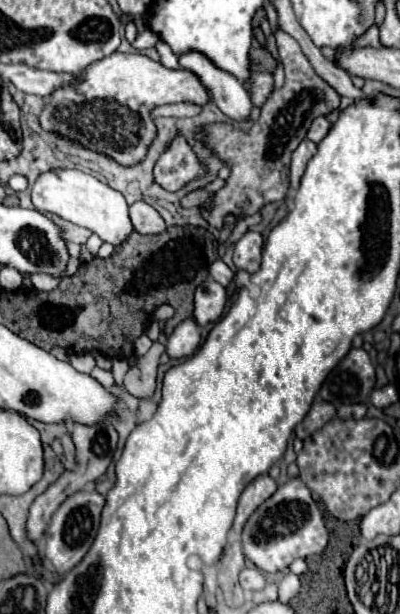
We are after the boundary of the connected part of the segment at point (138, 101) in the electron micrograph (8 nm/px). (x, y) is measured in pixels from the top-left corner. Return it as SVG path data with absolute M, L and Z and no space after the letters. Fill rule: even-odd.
M117 51L97 61L97 65L89 65L85 73L79 73L79 83L57 89L41 113L41 127L67 135L89 149L107 153L121 165L133 165L145 157L155 137L155 125L149 115L153 107L175 101L205 105L209 99L209 89L193 71L183 67L169 69L147 55Z

